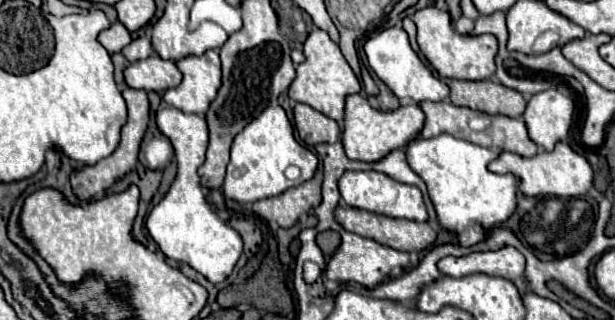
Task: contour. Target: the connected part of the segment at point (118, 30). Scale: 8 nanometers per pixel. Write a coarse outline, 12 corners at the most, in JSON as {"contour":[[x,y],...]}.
{"contour":[[121,22],[103,30],[97,40],[107,52],[119,52],[131,42]]}

